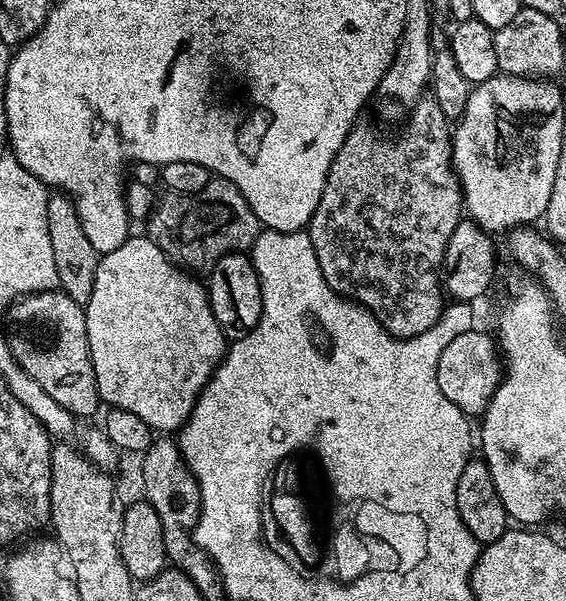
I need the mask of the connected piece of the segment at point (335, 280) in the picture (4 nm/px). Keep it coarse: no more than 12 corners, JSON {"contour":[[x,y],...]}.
{"contour":[[451,121],[358,123],[307,226],[330,287],[392,337],[447,301]]}

